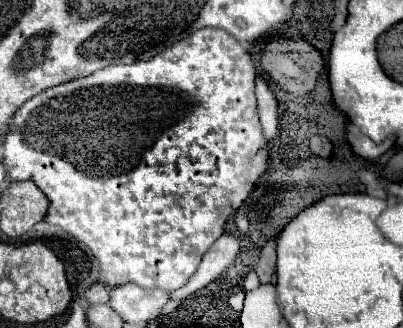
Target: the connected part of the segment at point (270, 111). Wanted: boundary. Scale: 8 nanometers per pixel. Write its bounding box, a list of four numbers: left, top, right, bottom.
[255,76,279,142]

